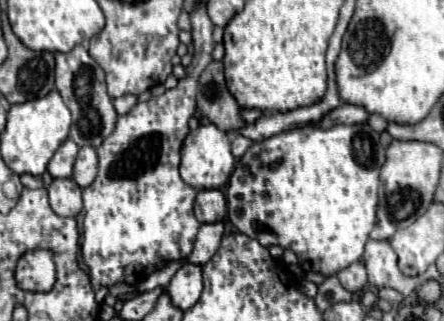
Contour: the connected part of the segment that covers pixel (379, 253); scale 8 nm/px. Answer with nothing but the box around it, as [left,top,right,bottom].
[364,240,418,296]

